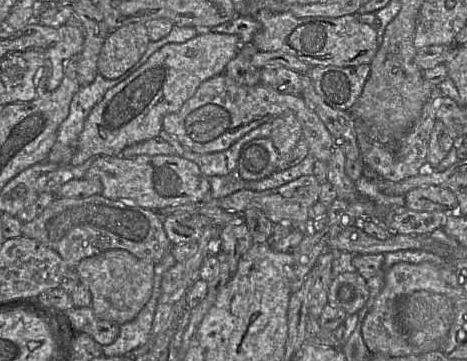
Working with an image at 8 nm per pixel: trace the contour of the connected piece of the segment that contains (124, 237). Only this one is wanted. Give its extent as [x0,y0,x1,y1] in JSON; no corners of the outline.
[22,194,174,269]

